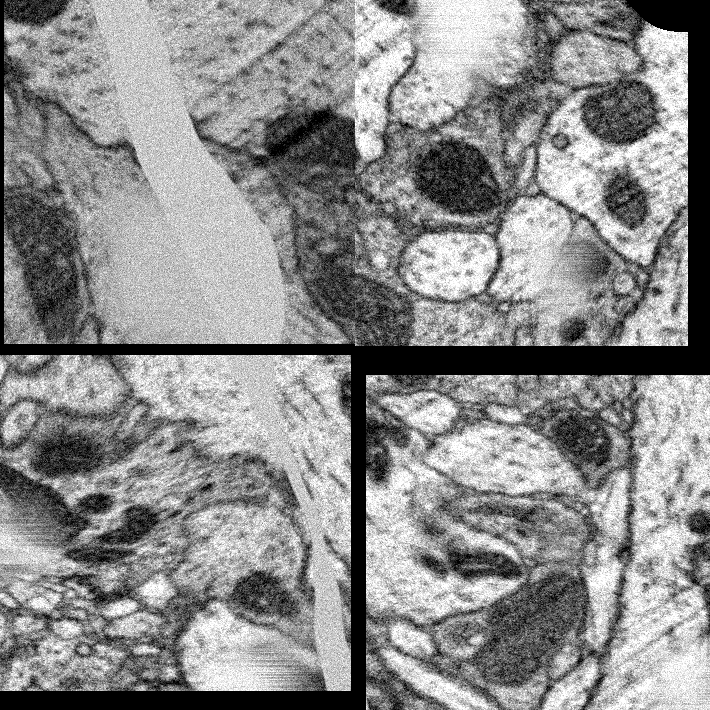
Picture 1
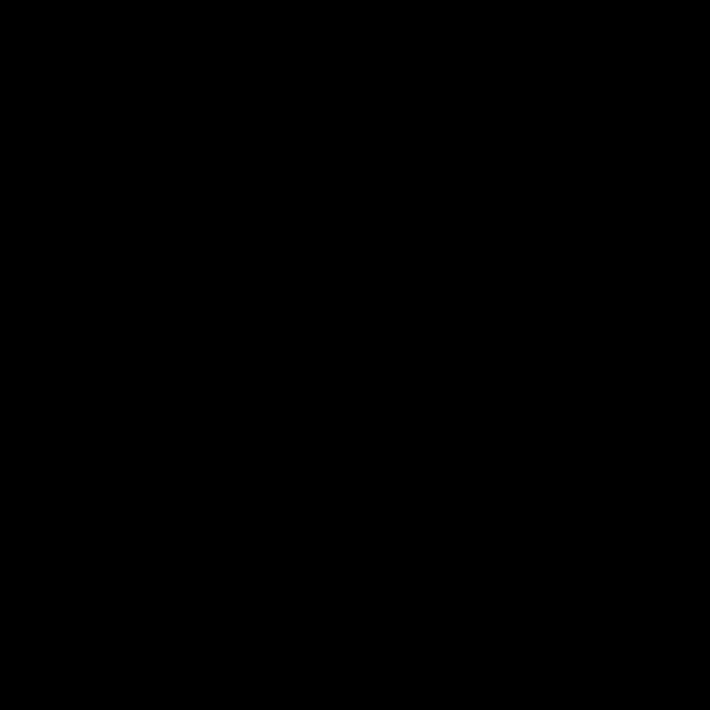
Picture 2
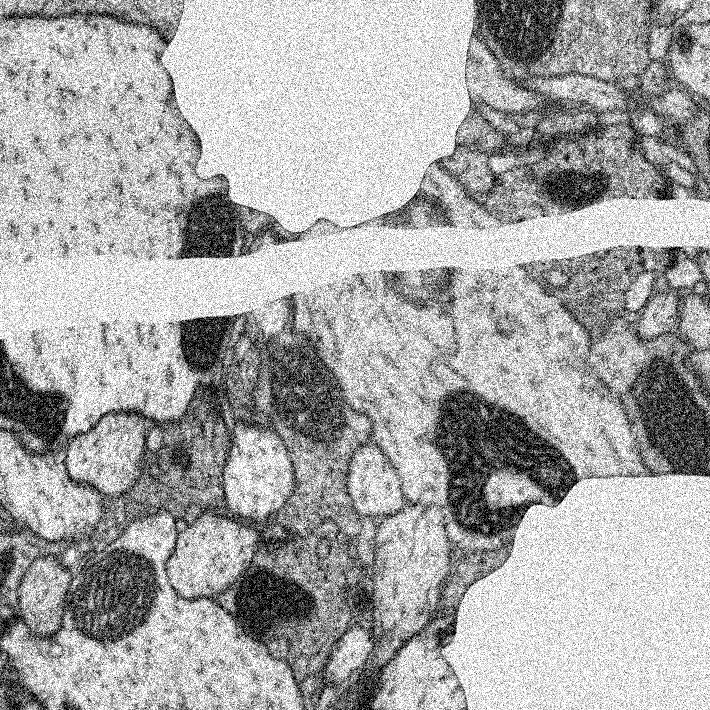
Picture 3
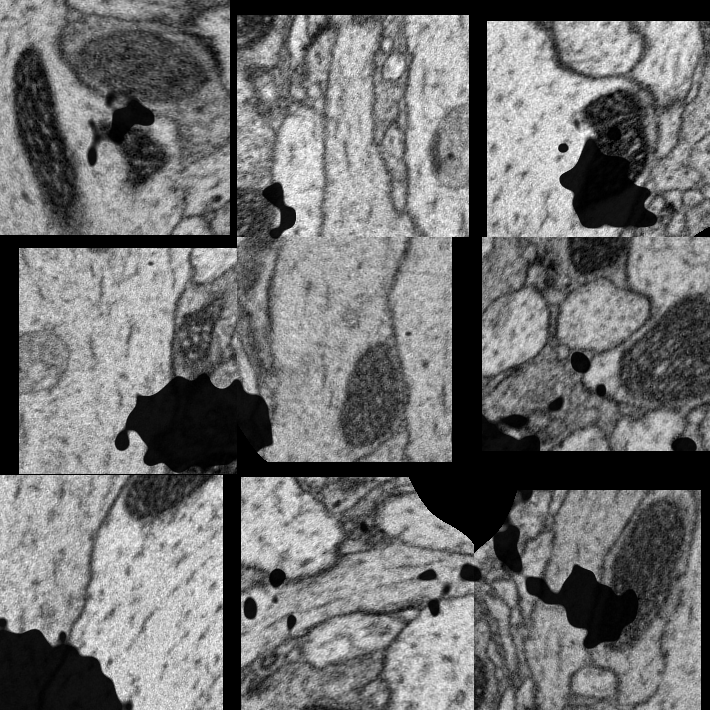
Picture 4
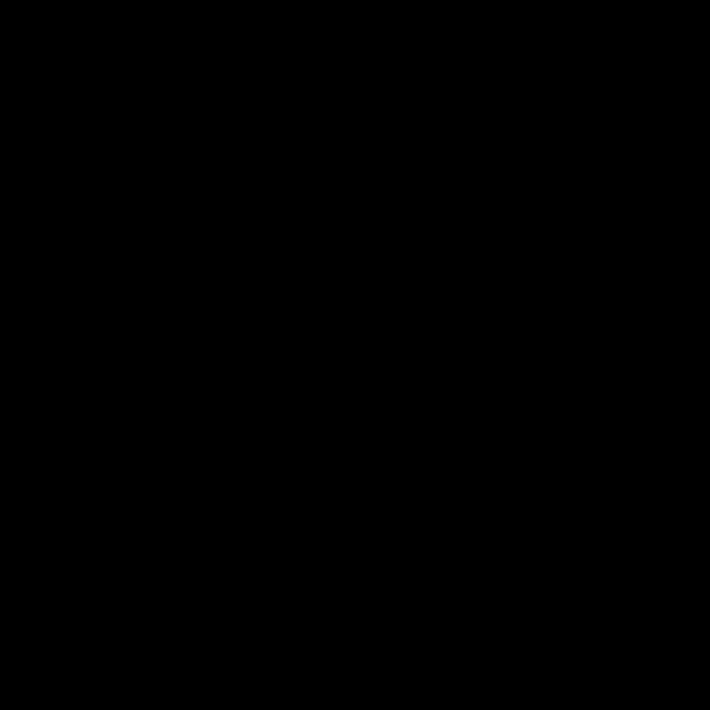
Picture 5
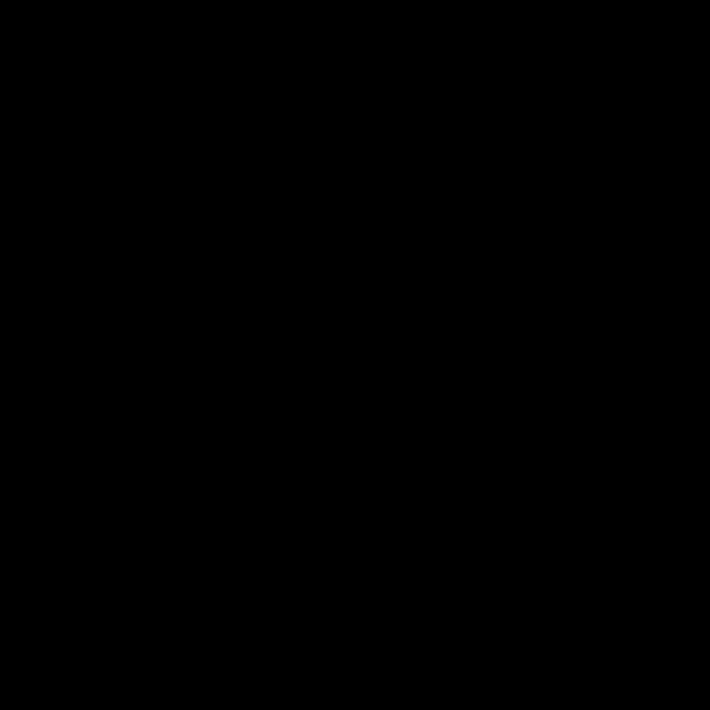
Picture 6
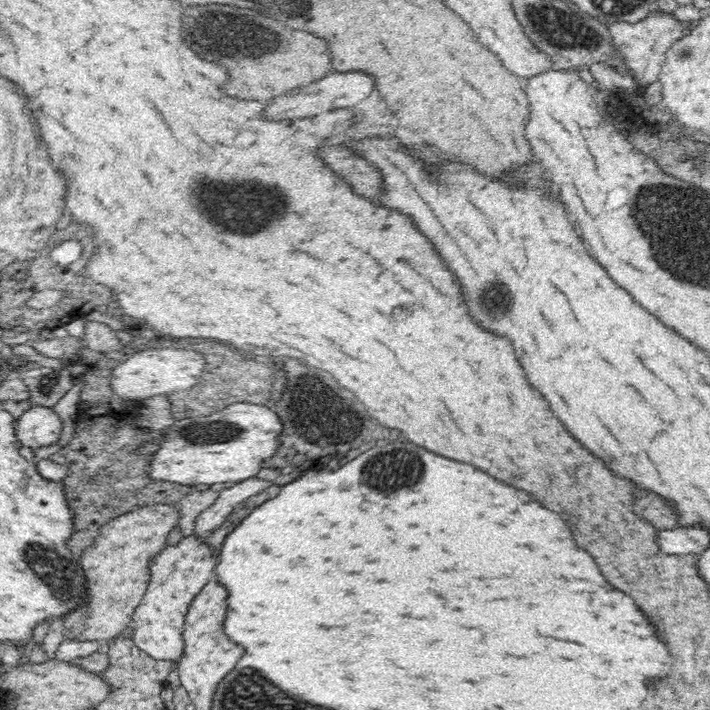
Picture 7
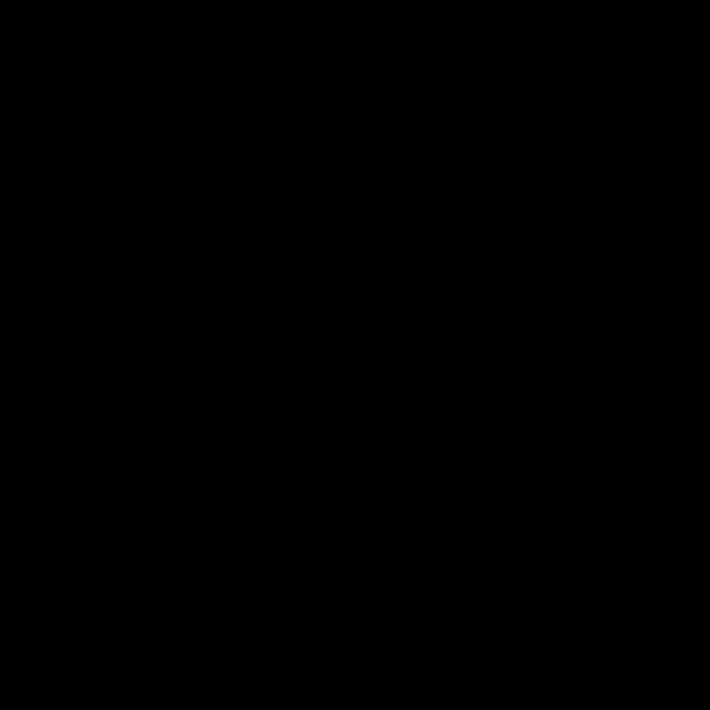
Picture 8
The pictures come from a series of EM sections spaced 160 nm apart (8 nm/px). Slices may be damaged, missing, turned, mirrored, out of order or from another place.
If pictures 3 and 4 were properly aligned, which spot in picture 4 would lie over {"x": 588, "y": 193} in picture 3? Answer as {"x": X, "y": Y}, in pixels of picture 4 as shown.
{"x": 349, "y": 82}

